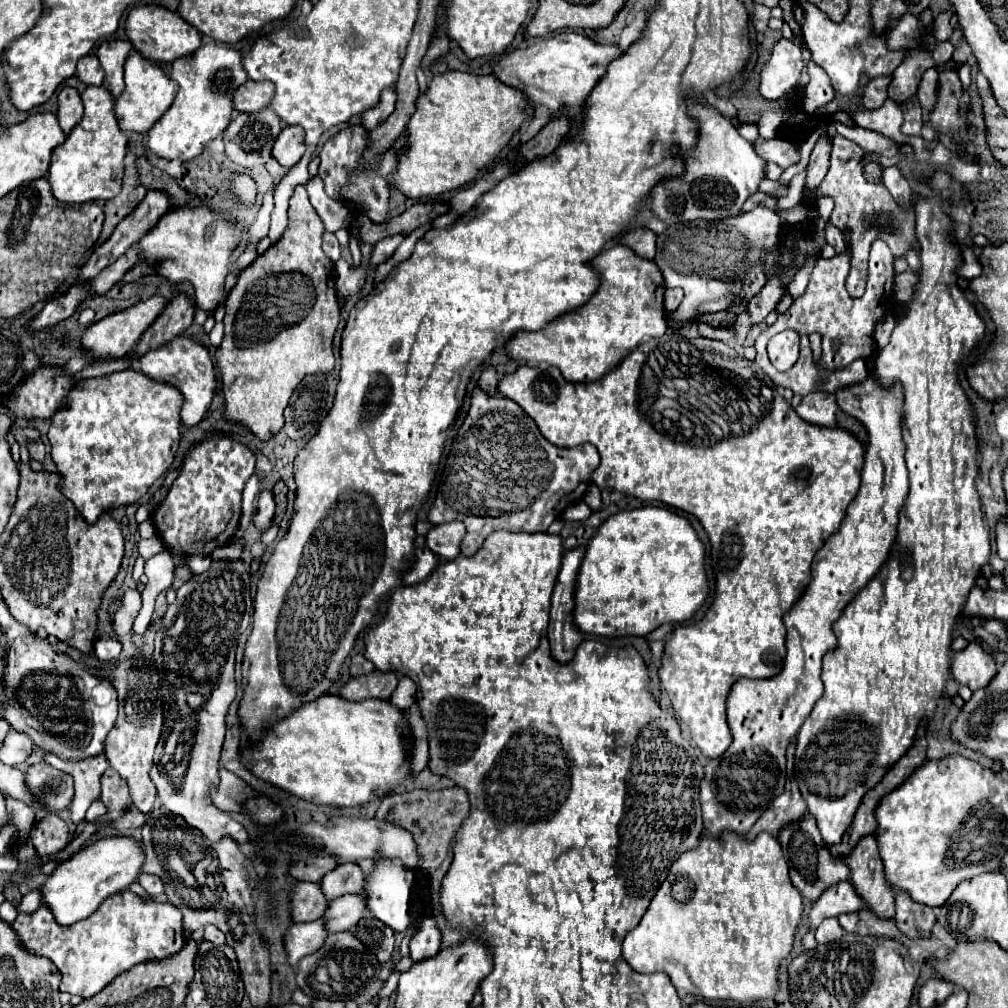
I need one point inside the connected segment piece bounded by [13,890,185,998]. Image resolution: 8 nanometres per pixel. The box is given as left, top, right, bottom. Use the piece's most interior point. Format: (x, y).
(125, 930)

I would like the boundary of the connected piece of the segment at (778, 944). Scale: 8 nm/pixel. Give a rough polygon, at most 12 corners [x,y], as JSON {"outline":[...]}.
{"outline":[[701,836],[623,942],[677,990],[773,998],[803,898],[777,838]]}

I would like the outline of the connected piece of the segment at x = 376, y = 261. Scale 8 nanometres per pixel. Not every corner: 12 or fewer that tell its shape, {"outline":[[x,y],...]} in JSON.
{"outline":[[403,234],[387,236],[375,244],[371,264],[383,264],[403,242]]}

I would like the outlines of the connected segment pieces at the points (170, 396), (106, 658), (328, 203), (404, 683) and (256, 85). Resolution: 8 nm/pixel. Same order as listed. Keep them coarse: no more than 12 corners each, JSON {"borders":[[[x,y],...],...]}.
{"borders":[[[81,380],[47,438],[87,524],[173,464],[183,396]],[[101,636],[95,642],[99,662],[115,662],[121,642],[115,636]],[[319,176],[307,184],[313,208],[326,231],[349,224],[343,200],[327,196]],[[401,678],[391,704],[405,712],[415,702],[415,682]],[[251,82],[231,98],[237,112],[255,114],[267,108],[275,86]]]}

